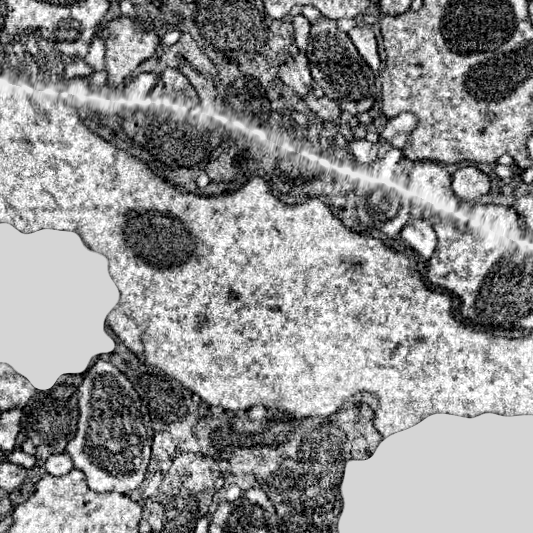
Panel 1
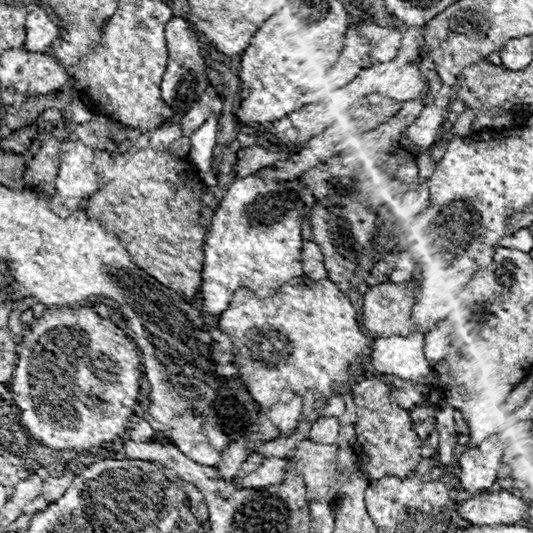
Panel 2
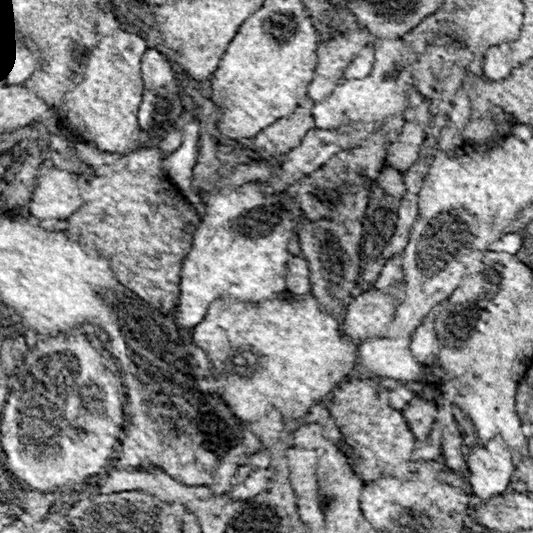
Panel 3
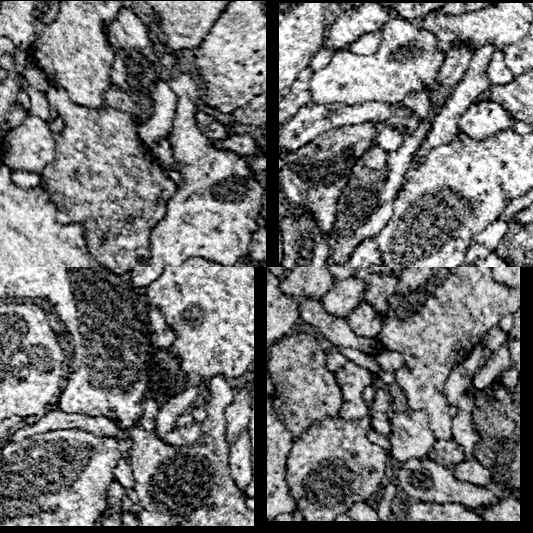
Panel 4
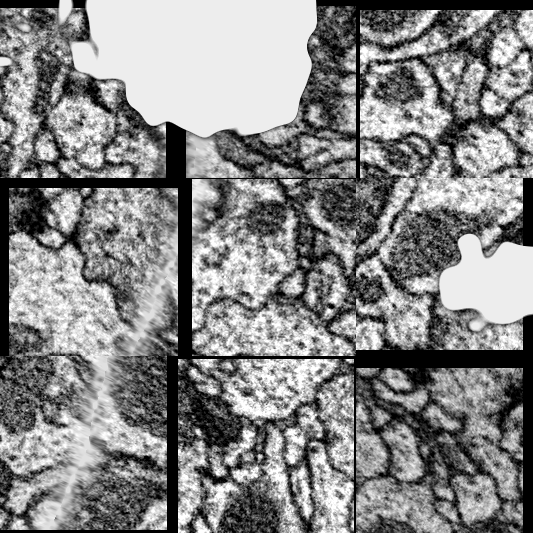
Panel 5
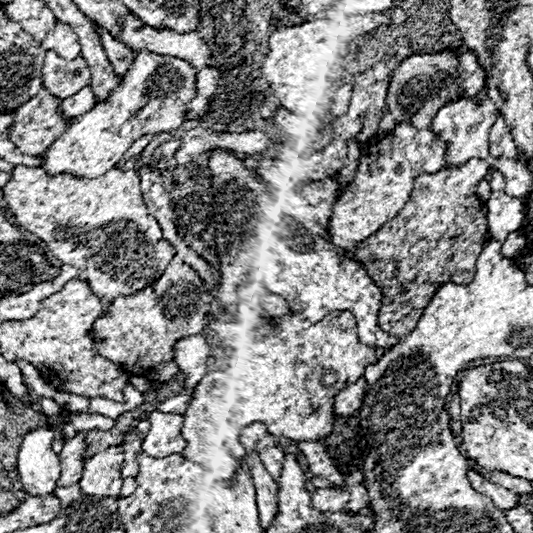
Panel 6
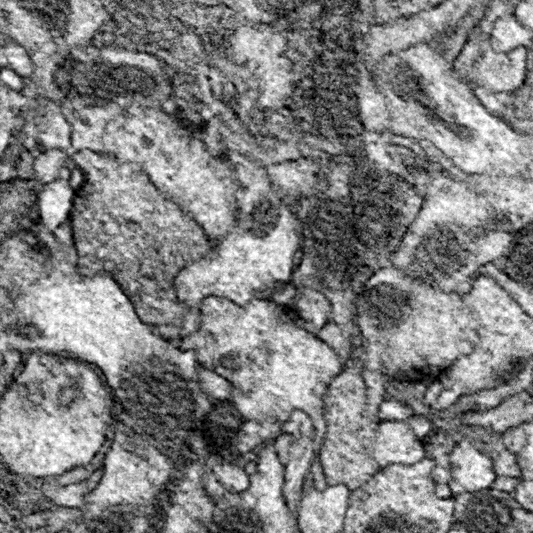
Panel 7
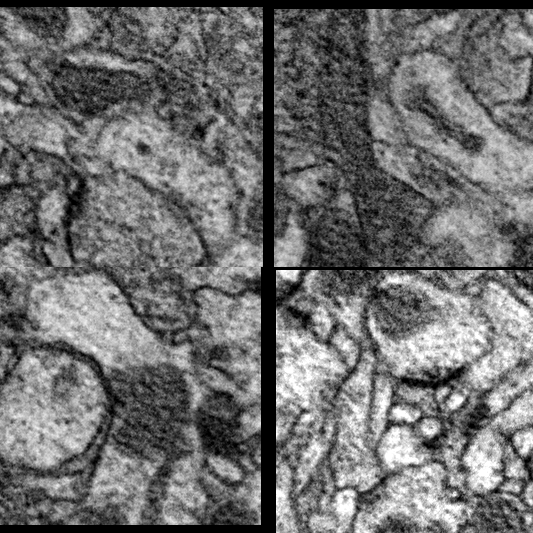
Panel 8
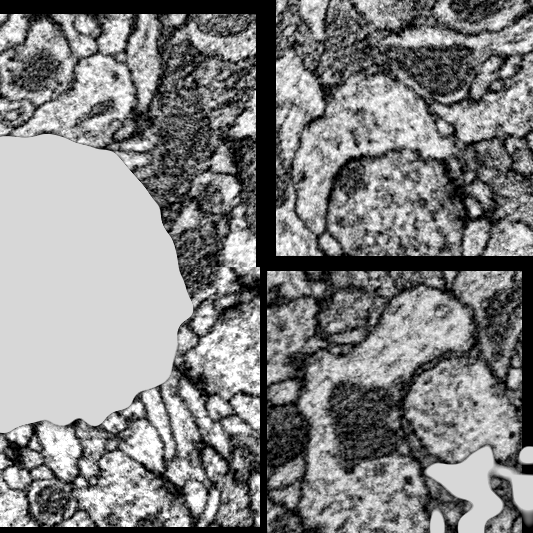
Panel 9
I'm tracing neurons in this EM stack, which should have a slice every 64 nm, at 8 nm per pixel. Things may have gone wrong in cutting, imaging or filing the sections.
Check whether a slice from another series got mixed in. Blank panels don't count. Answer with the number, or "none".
1

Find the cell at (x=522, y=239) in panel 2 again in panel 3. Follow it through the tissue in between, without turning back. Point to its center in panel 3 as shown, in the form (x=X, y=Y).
(x=510, y=242)

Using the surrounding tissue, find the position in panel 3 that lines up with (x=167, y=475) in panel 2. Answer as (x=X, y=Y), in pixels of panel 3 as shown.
(x=156, y=502)

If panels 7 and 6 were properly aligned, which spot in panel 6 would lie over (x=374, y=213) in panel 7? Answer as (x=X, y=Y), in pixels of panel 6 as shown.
(x=190, y=203)

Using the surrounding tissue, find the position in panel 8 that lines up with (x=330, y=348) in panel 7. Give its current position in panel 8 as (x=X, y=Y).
(x=339, y=351)

